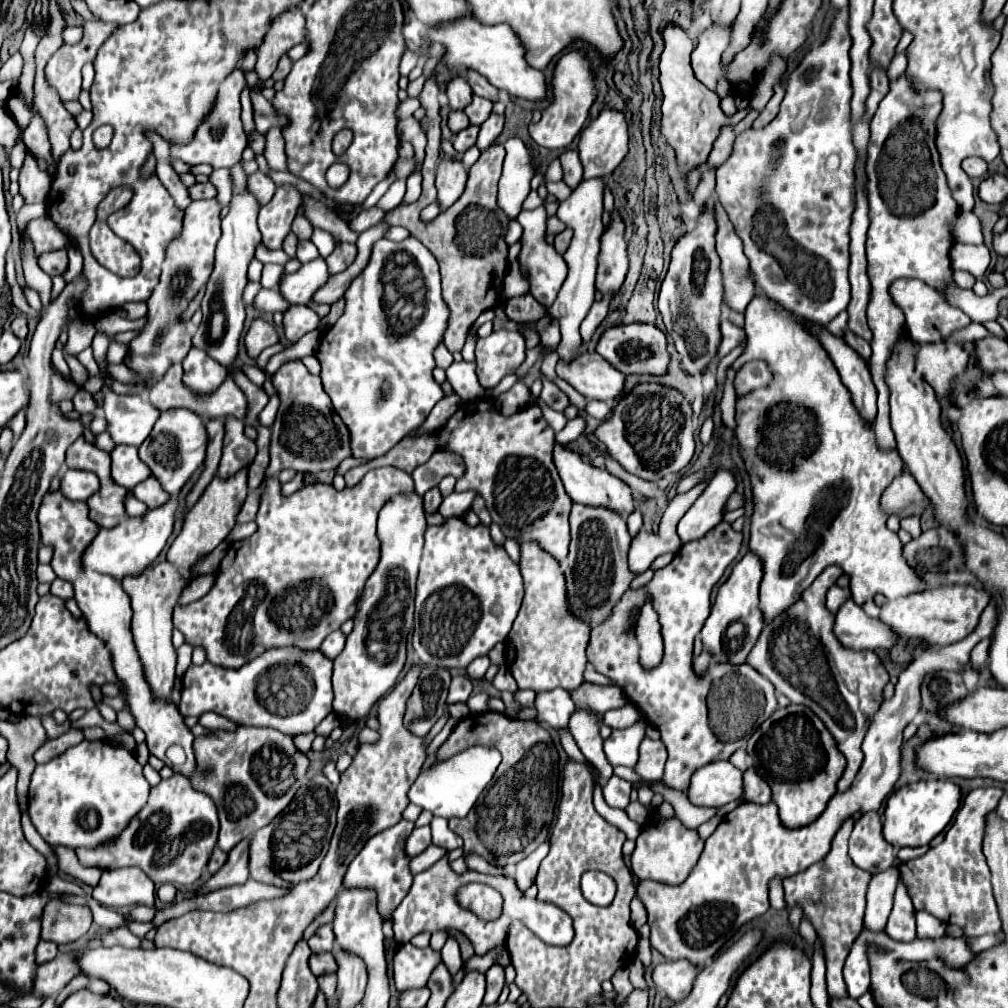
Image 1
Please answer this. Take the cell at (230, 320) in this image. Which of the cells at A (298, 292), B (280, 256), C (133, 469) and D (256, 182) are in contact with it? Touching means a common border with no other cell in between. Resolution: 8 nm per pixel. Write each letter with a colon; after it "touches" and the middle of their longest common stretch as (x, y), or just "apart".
A: apart
B: touches (255, 250)
C: apart
D: touches (251, 193)

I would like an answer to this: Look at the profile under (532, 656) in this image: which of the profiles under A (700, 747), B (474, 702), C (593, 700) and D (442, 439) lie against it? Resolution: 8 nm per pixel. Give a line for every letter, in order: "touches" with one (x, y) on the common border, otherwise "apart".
A: touches (587, 645)
B: apart
C: touches (577, 687)
D: touches (543, 548)

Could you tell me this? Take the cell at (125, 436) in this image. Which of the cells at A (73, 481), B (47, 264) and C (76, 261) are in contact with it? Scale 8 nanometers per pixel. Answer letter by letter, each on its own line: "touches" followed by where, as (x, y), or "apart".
A: apart
B: apart
C: apart

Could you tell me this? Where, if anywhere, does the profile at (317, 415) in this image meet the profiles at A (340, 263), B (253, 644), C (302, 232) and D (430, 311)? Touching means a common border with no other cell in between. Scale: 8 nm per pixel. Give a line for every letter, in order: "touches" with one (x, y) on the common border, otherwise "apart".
A: apart
B: touches (262, 496)
C: apart
D: touches (336, 412)

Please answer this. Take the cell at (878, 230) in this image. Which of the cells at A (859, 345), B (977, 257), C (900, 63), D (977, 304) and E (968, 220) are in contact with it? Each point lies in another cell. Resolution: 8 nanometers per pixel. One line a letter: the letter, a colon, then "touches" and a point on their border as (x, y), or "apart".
A: touches (870, 350)
B: touches (949, 256)
C: touches (897, 78)
D: touches (944, 282)
E: touches (954, 224)

